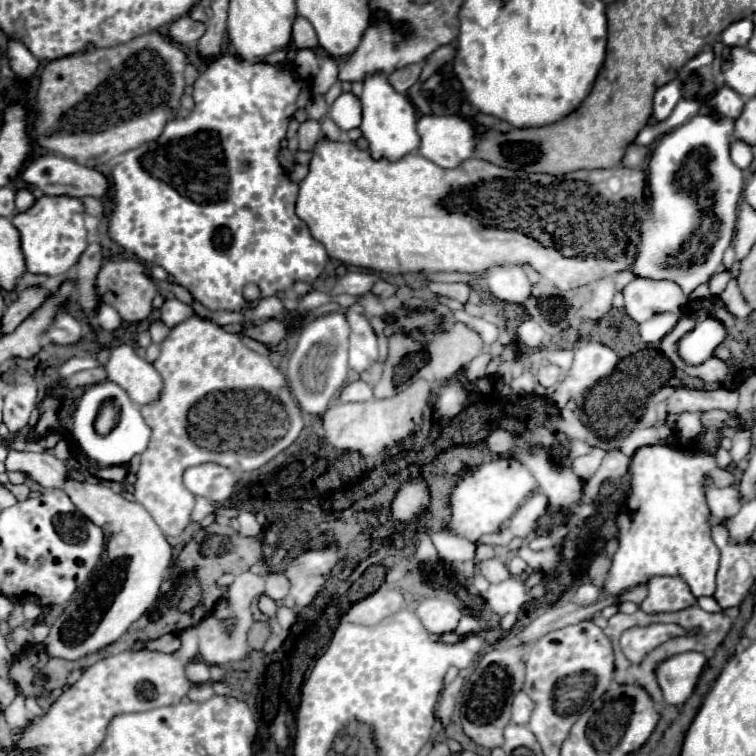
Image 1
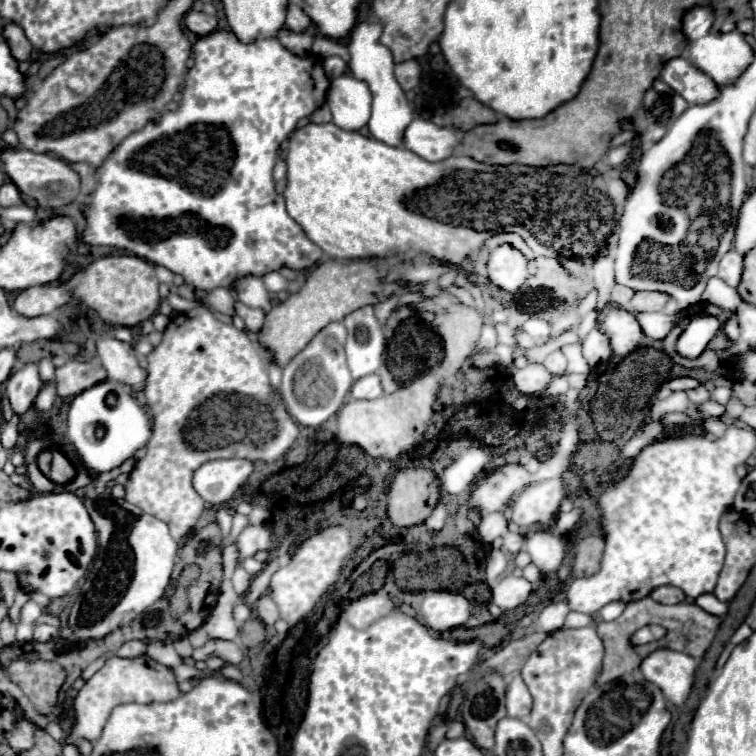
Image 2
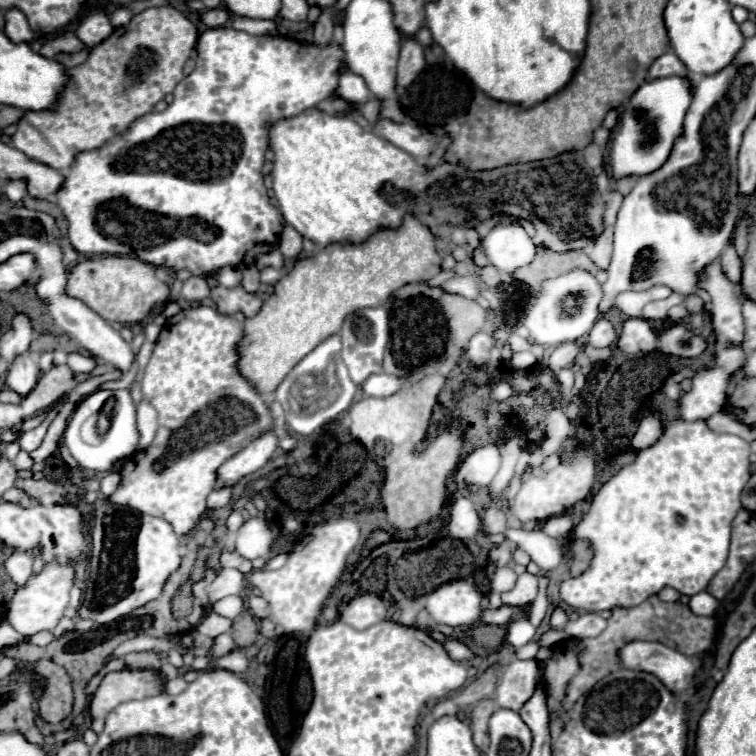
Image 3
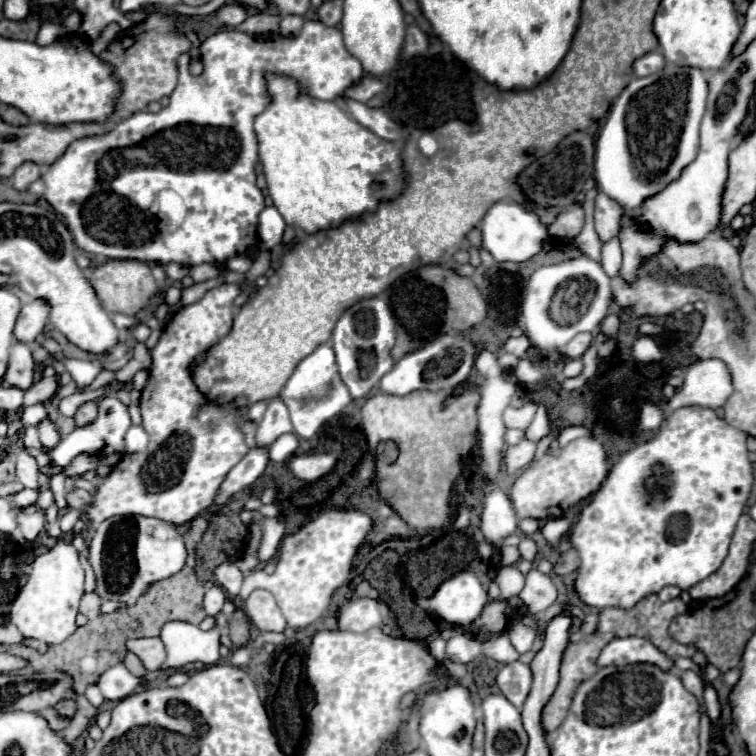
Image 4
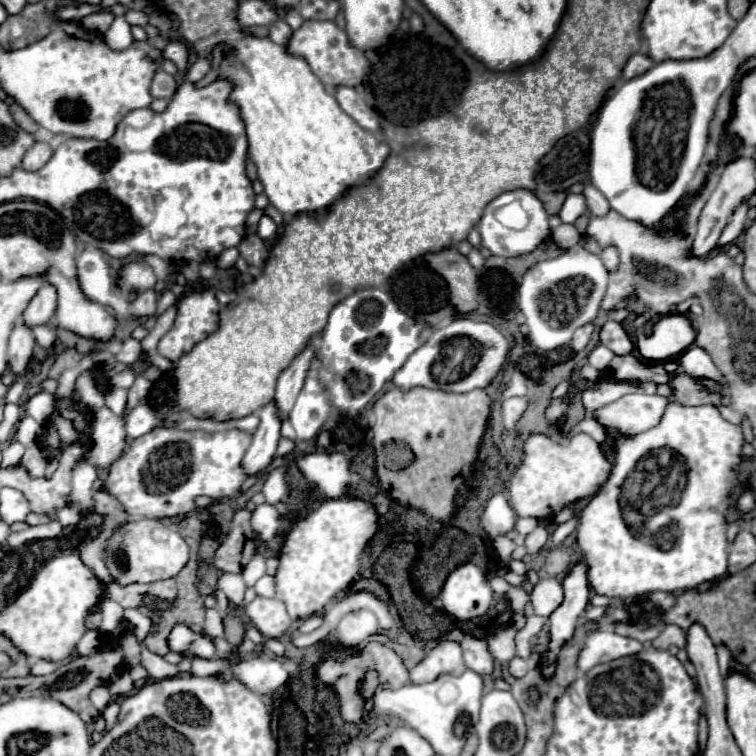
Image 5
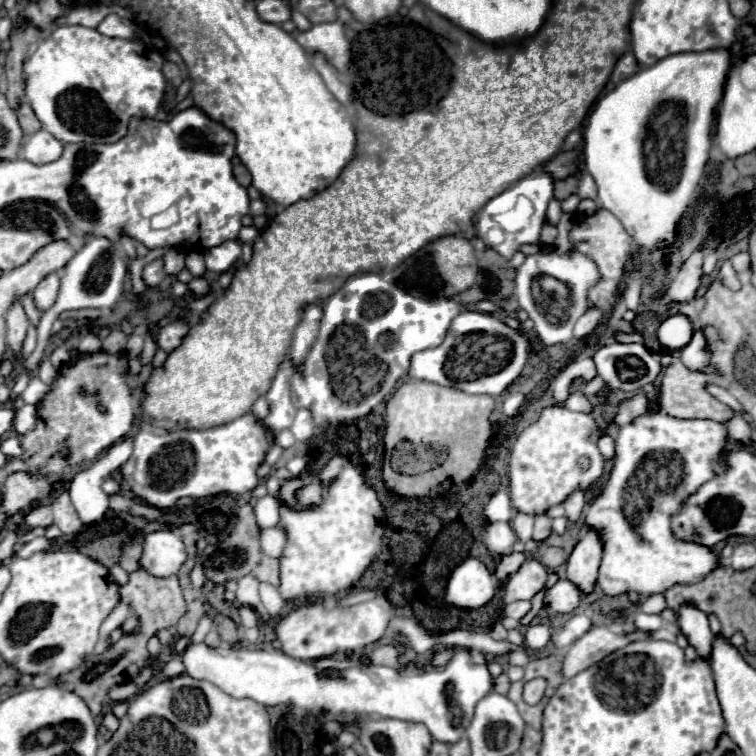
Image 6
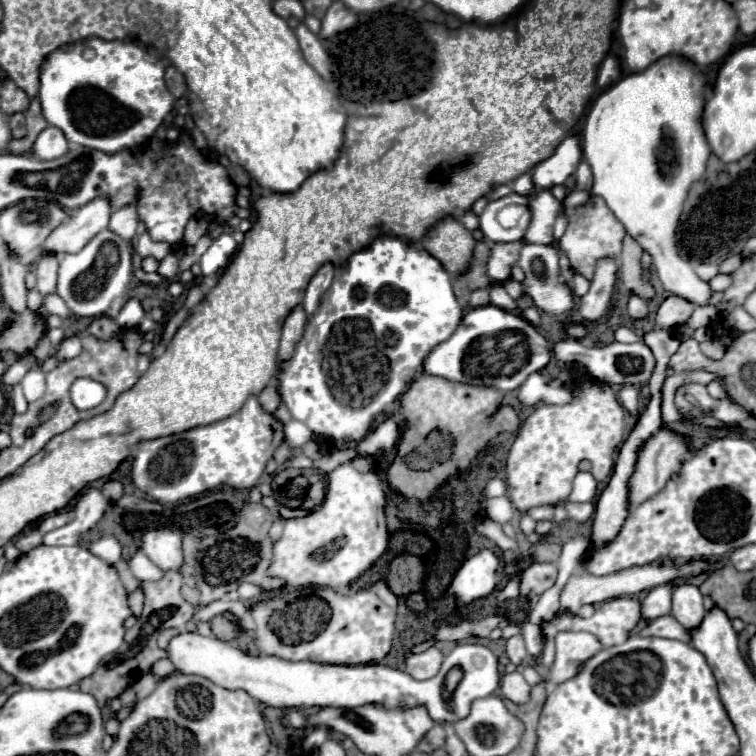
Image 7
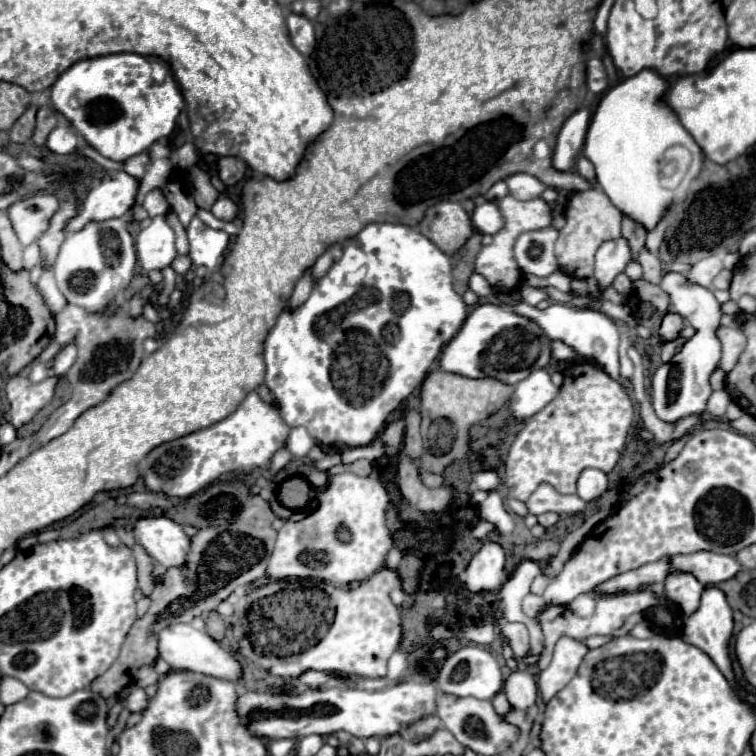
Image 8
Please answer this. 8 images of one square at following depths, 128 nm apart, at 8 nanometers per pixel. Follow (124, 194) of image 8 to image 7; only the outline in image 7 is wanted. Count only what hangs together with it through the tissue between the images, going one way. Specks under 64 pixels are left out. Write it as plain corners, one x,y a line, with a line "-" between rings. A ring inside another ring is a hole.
94,198
92,202
70,212
70,218
62,222
44,242
46,252
78,252
100,230
108,228
112,214
110,198

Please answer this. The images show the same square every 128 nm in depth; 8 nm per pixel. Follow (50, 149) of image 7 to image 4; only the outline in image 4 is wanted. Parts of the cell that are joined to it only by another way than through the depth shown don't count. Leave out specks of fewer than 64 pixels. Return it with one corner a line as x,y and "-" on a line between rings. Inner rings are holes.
24,162
12,176
16,190
26,190
34,180
40,178
40,166
36,162

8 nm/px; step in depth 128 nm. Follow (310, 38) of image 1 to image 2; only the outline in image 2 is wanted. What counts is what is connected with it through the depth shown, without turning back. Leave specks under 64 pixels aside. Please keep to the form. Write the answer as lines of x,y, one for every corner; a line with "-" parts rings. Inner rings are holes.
288,4
288,12
286,12
286,26
290,28
290,30
294,30
294,32
302,32
304,28
308,28
310,26
310,18
308,18
308,14
300,8
300,6
296,6
296,4

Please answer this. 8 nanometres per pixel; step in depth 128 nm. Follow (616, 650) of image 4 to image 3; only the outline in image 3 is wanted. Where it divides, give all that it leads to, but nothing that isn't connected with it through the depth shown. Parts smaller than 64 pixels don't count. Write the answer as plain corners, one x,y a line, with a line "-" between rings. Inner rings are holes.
628,642
618,652
618,662
630,670
644,670
658,676
672,692
682,692
696,676
696,664
692,658
680,654
662,642

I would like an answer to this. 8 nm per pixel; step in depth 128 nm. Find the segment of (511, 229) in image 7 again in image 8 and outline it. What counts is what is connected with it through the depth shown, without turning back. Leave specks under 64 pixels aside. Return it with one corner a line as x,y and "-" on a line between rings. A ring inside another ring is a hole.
484,202
474,208
472,224
482,234
496,234
502,228
504,220
502,220
502,214
498,212
498,206
494,202

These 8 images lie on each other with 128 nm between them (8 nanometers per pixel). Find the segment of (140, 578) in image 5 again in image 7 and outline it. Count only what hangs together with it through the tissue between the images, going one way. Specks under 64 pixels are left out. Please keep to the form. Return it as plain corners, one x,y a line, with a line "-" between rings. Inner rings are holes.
154,528
142,534
142,552
162,570
182,566
182,536
178,530

